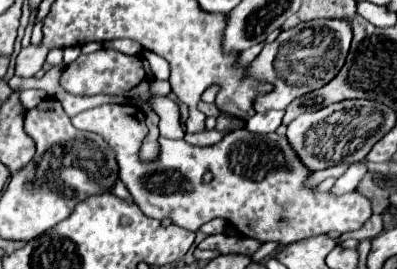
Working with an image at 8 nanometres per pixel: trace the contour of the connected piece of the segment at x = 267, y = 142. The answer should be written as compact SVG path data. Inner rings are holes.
M126 103L100 105L78 113L72 119L72 125L80 131L98 133L108 141L120 167L118 175L146 217L170 217L172 223L188 231L198 231L200 225L214 217L224 217L242 237L252 237L260 243L280 241L286 245L330 231L358 231L372 215L370 201L360 193L334 197L304 187L304 179L310 171L300 163L286 137L276 133L256 137L246 133L246 129L236 129L208 149L194 147L184 139L174 141L160 137L158 157L144 163L138 157L138 151L148 135L148 127L146 115L138 107ZM208 169L214 179L208 185L202 185L202 175Z

